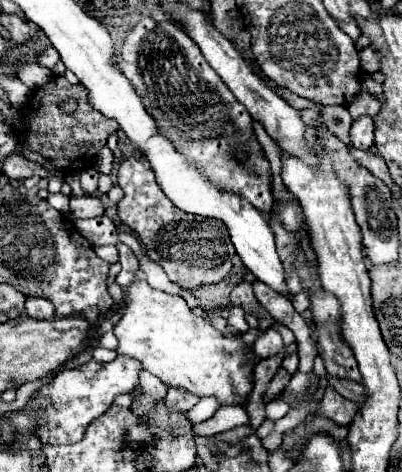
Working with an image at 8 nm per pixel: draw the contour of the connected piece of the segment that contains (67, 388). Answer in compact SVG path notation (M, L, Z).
M117 356L113 362L101 364L97 360L89 360L83 366L73 370L59 372L51 384L43 386L29 402L45 404L45 420L37 424L37 436L47 444L73 444L79 442L87 430L87 426L97 420L113 402L115 396L131 392L139 384L141 362Z

